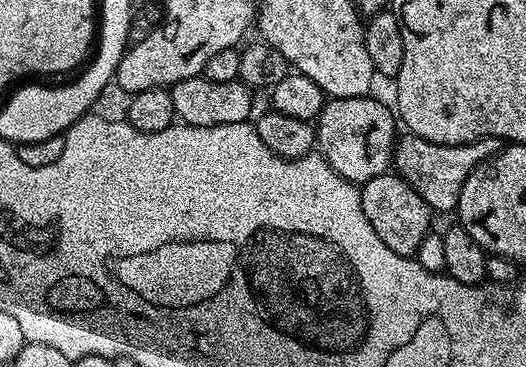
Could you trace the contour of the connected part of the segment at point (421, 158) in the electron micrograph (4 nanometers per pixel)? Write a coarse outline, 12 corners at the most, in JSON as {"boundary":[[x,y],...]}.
{"boundary":[[403,134],[393,168],[432,213],[454,213],[475,167],[504,141]]}

